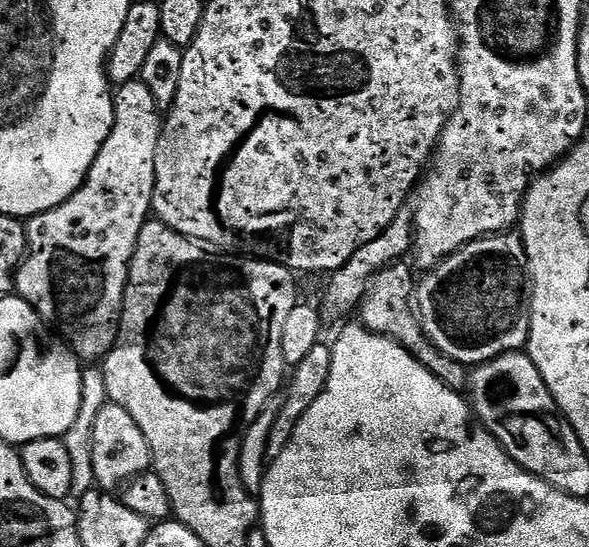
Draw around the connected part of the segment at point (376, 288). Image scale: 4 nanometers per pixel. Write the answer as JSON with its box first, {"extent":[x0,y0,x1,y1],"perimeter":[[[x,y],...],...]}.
{"extent":[357,264,469,393],"perimeter":[[[390,264],[371,279],[369,290],[357,309],[358,319],[370,332],[375,332],[378,336],[388,336],[405,350],[409,350],[409,354],[413,354],[413,358],[417,358],[417,362],[421,362],[421,366],[425,366],[425,370],[429,370],[429,374],[437,377],[442,384],[457,393],[466,393],[469,388],[468,365],[457,362],[449,358],[449,354],[437,350],[437,346],[433,346],[433,342],[427,337],[417,311],[417,276],[411,273],[412,265],[408,264]]]}

